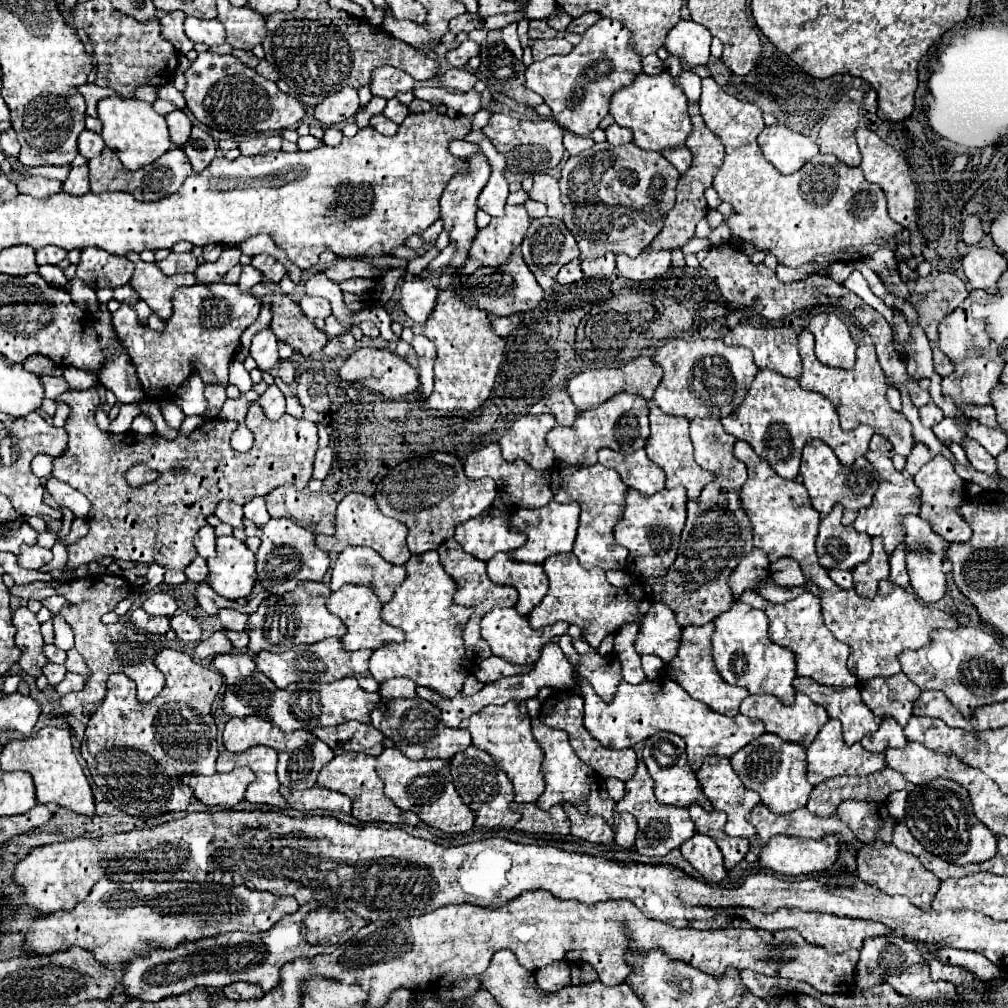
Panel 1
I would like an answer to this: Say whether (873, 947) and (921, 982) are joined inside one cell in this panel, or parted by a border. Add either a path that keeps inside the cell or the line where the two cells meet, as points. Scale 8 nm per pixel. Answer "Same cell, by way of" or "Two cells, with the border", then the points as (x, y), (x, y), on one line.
Two cells, with the border (883, 983), (883, 977), (885, 975), (894, 974), (894, 972), (901, 972), (904, 971), (906, 968), (913, 966), (914, 964), (924, 962)

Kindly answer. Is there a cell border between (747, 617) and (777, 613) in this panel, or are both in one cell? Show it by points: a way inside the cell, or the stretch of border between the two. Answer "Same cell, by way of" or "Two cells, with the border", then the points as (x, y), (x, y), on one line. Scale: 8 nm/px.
Two cells, with the border (740, 599), (742, 602), (752, 606), (752, 608), (760, 609), (766, 614), (769, 622), (770, 640), (774, 644), (792, 650), (796, 655), (796, 665)

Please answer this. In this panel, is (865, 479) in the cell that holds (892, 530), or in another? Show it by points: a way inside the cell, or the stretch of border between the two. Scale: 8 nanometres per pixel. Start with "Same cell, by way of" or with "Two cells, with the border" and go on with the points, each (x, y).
Two cells, with the border (853, 525), (858, 512), (872, 503), (879, 482), (877, 472), (872, 468), (872, 465), (865, 456)

